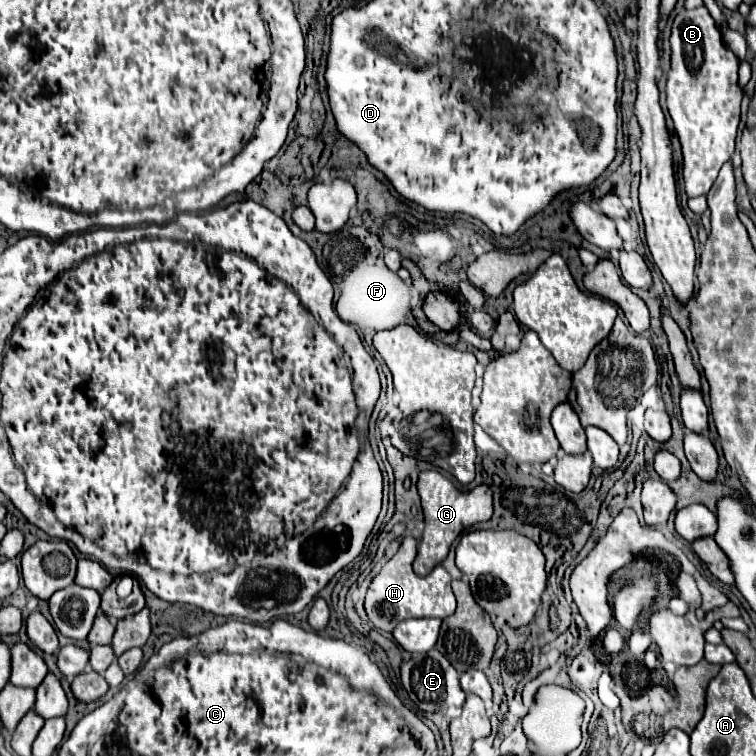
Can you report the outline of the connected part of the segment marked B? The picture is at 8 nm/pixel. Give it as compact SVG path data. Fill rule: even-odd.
M706 7L700 9L684 9L674 17L672 23L672 35L670 35L670 45L672 45L672 67L668 73L668 83L666 83L666 103L670 117L674 121L676 135L682 145L682 155L684 155L684 187L688 197L698 197L698 195L708 195L712 183L718 177L720 167L732 157L734 153L734 139L736 139L736 129L740 123L740 103L742 103L742 87L738 83L738 57L724 45L720 29L714 25L714 19L710 17Z

